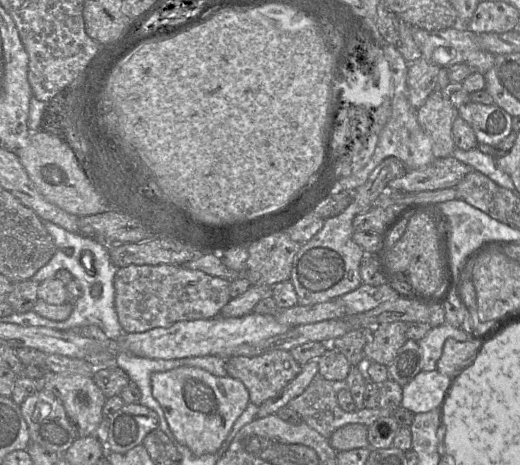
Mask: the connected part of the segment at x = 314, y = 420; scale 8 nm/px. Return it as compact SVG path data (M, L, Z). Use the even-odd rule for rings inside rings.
M317 376L302 394L290 400L286 406L296 411L307 425L326 439L329 439L331 435L342 426L357 423L369 427L379 418L393 416L393 412L395 411L379 407L365 407L351 413L345 412L338 404L337 392L333 388L333 382L321 378L320 376Z

